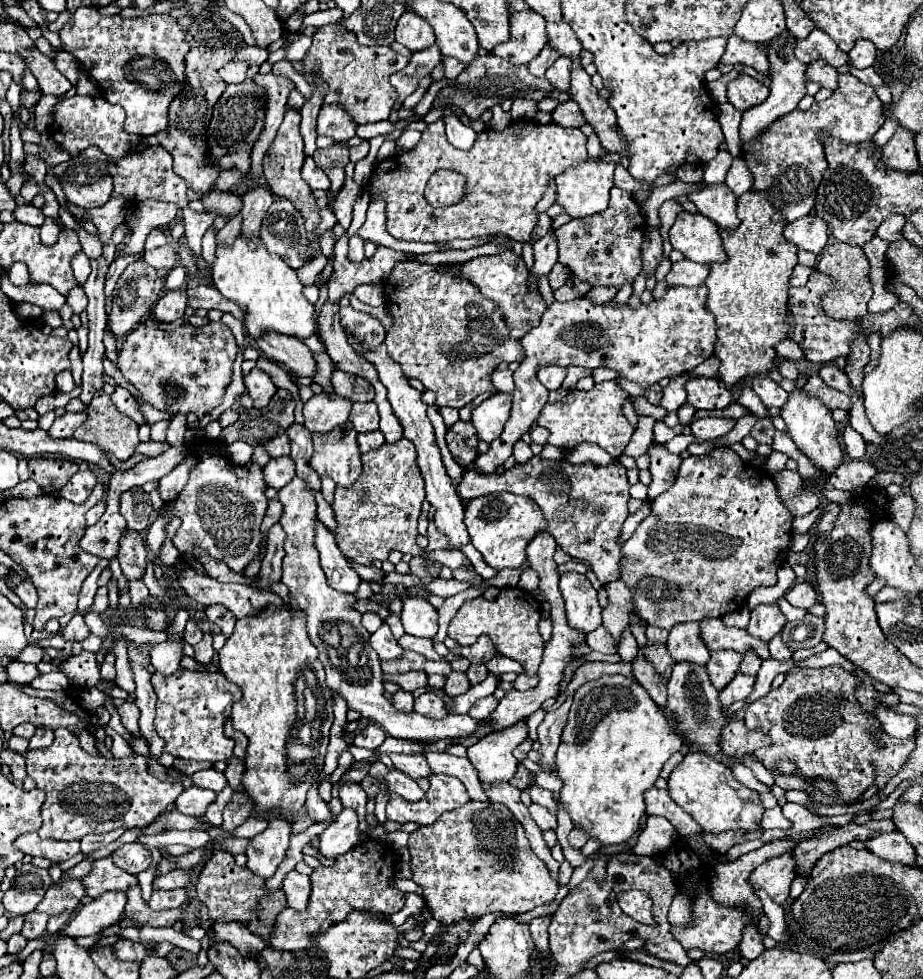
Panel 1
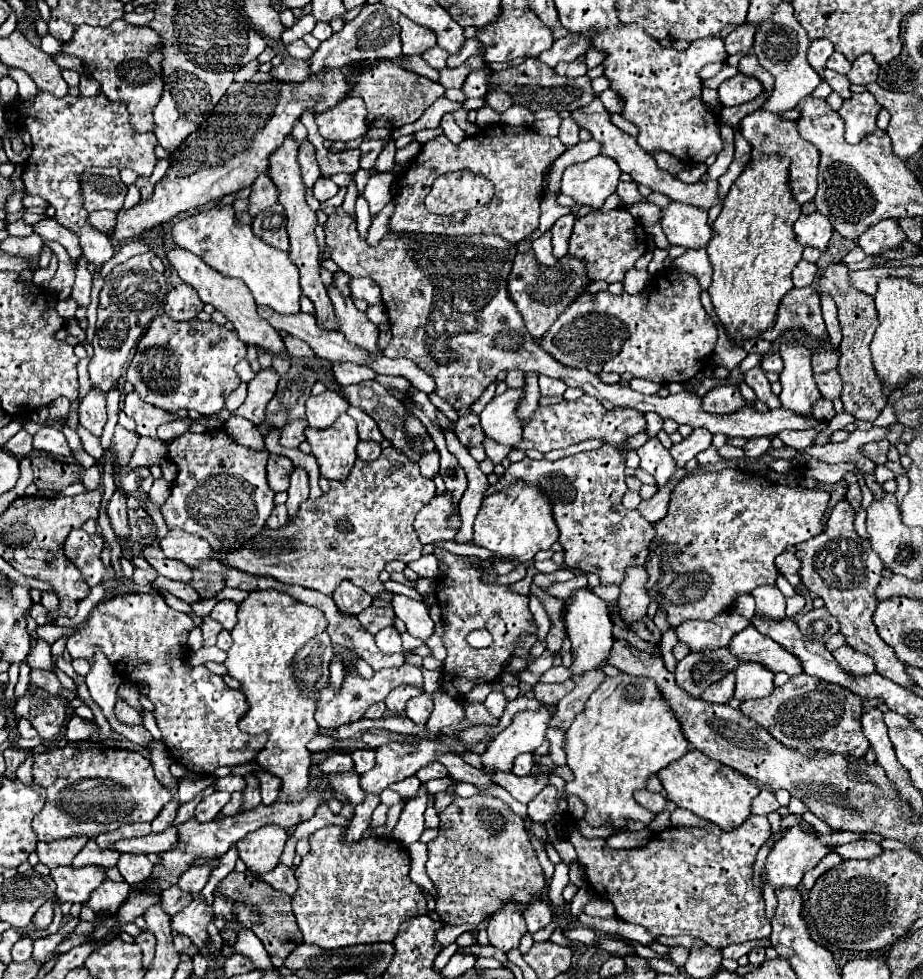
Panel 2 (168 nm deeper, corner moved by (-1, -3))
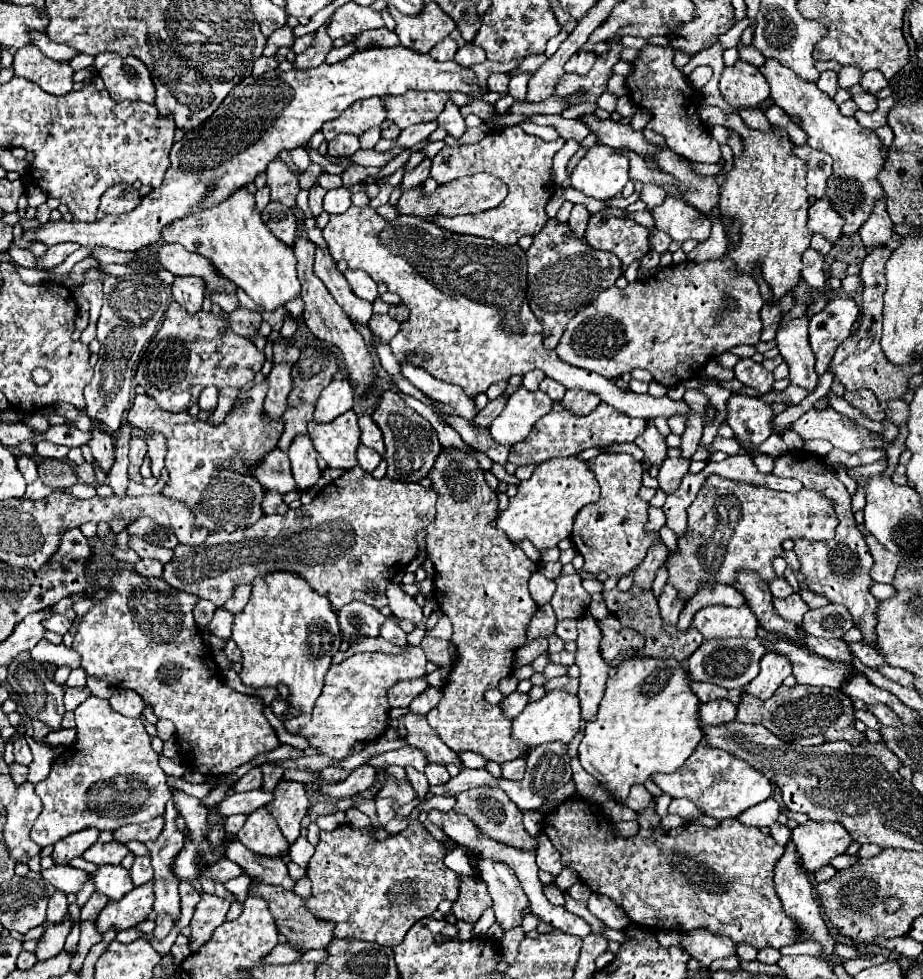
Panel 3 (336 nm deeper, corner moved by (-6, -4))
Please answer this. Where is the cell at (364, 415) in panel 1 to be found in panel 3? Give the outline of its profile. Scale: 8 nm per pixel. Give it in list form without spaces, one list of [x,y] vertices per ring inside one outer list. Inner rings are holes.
[[[362,415],[362,417],[358,419],[358,425],[360,425],[360,431],[362,431],[362,437],[360,437],[362,443],[364,443],[366,447],[376,449],[380,455],[384,455],[386,449],[384,449],[382,431],[378,429],[378,425],[376,425],[368,415]]]

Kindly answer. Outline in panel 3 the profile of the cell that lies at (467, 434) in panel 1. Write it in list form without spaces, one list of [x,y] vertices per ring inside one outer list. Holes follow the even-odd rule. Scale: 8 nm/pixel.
[[[498,397],[498,399],[494,399],[494,401],[490,401],[478,415],[476,415],[476,419],[472,419],[472,423],[474,423],[474,427],[488,427],[498,415],[500,415],[500,411],[504,409],[504,403],[506,403],[506,397]]]

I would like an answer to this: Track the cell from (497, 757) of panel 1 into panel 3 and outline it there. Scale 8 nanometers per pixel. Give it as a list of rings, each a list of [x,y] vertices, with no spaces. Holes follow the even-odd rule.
[[[550,691],[540,701],[528,703],[528,707],[524,707],[524,711],[512,721],[512,739],[524,743],[528,749],[534,749],[550,741],[562,741],[568,745],[578,733],[580,723],[582,723],[582,717],[580,717],[578,697],[566,691]]]

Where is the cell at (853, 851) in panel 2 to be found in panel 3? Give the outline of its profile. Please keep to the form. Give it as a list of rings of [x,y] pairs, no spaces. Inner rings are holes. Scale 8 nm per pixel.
[[[844,853],[844,855],[838,855],[836,859],[832,859],[832,867],[836,867],[836,869],[846,869],[846,867],[852,867],[852,863],[858,863],[858,861],[860,861],[858,855],[848,855],[848,853]]]

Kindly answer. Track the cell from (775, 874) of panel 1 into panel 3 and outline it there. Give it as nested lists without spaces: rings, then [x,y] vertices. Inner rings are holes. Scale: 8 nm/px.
[[[808,821],[794,829],[792,843],[804,871],[814,873],[830,865],[836,855],[844,853],[852,843],[852,837],[840,823]]]

